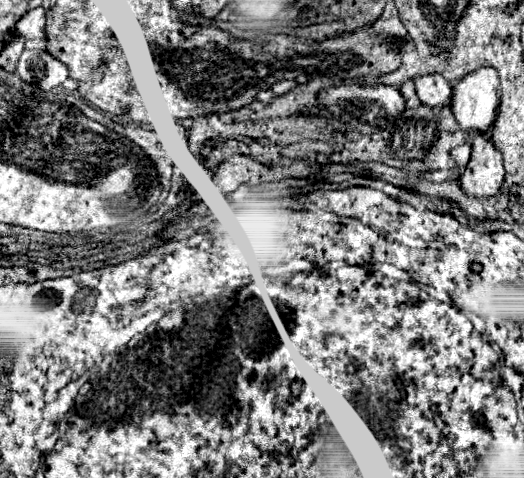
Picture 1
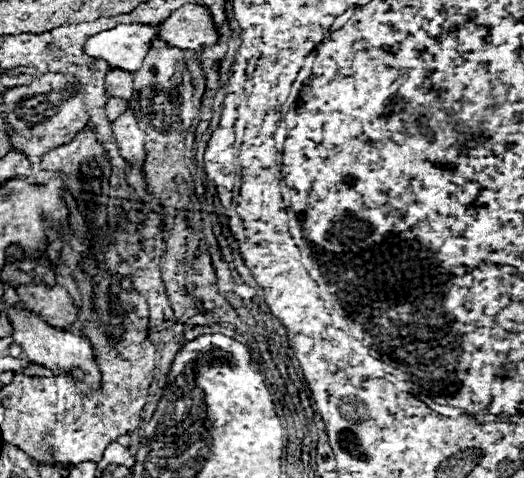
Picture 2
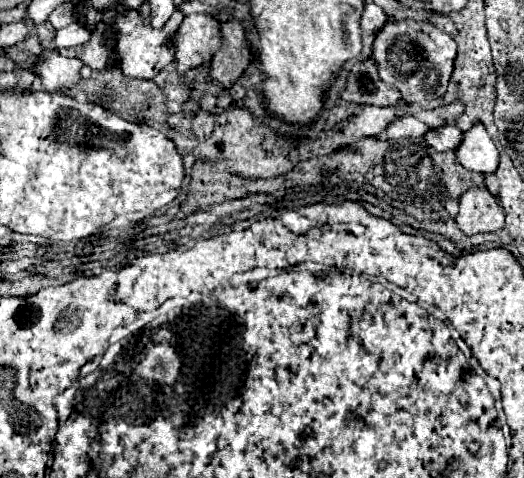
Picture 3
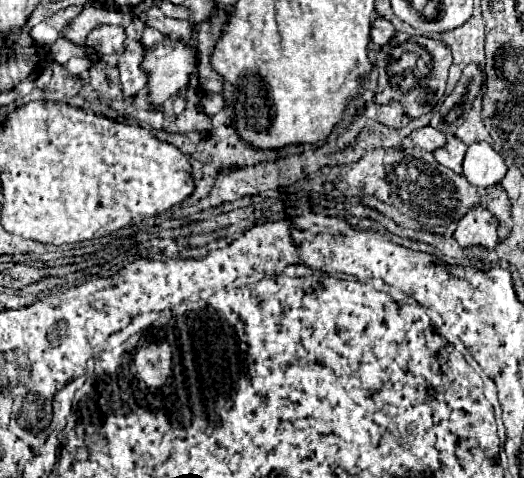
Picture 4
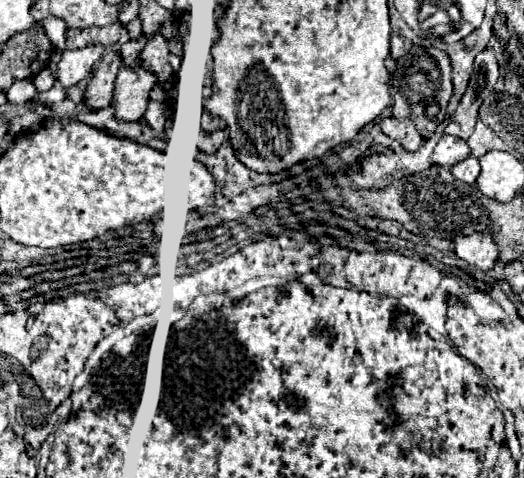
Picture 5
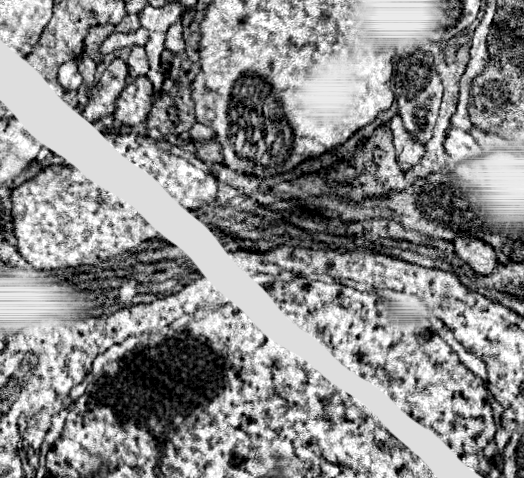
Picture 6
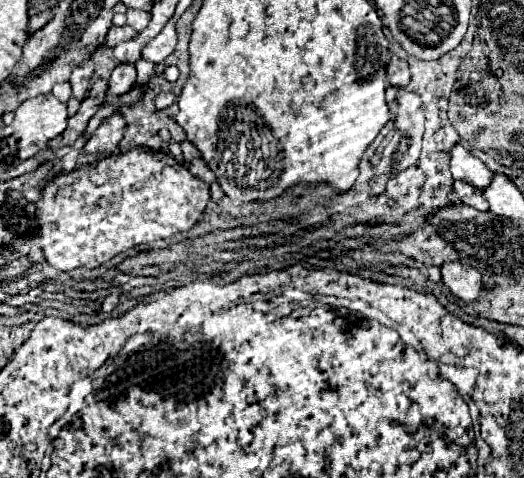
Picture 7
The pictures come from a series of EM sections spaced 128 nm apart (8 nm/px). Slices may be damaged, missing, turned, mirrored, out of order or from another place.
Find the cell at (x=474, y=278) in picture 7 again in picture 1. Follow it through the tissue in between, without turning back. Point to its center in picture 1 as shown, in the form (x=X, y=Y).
(x=483, y=177)

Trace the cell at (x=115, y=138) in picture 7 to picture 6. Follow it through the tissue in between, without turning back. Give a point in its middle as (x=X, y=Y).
(x=134, y=105)

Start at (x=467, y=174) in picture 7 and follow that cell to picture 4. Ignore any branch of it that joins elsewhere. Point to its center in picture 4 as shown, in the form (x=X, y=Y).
(x=429, y=139)

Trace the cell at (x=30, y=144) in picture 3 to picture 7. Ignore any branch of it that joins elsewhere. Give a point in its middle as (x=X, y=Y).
(x=86, y=218)

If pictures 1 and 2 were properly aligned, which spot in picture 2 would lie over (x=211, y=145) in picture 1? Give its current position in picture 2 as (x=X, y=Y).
(x=180, y=308)

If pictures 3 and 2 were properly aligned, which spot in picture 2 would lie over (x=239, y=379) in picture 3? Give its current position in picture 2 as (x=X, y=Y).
(x=404, y=244)

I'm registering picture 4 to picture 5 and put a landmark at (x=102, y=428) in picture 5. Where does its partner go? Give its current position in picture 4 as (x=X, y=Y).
(x=106, y=429)

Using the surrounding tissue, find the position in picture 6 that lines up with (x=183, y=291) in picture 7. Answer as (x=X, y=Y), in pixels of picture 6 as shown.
(x=174, y=302)

